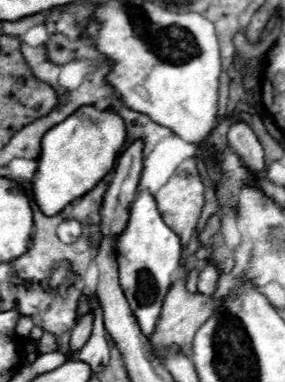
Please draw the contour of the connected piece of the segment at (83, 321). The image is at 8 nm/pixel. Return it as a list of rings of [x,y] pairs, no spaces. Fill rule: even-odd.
[[[88,311],[88,313],[82,315],[82,317],[78,319],[78,323],[74,325],[74,329],[72,329],[72,339],[70,339],[70,347],[72,347],[74,351],[82,349],[84,343],[88,341],[90,329],[92,329],[92,321],[94,321],[94,313]]]

